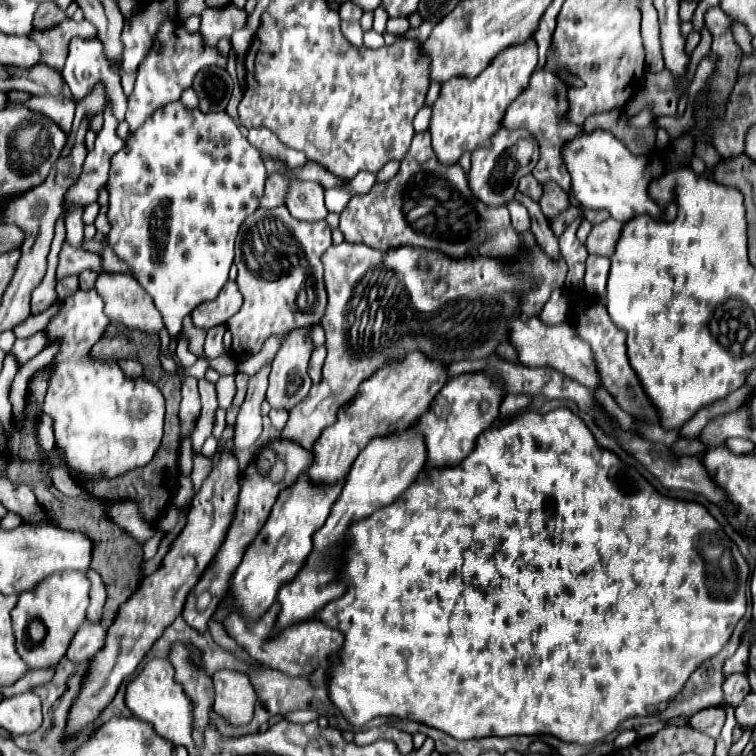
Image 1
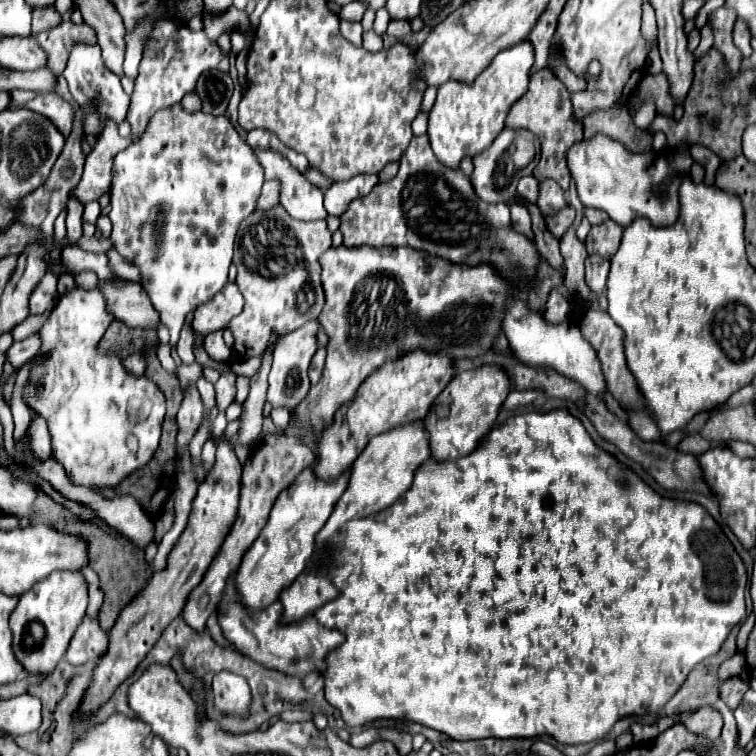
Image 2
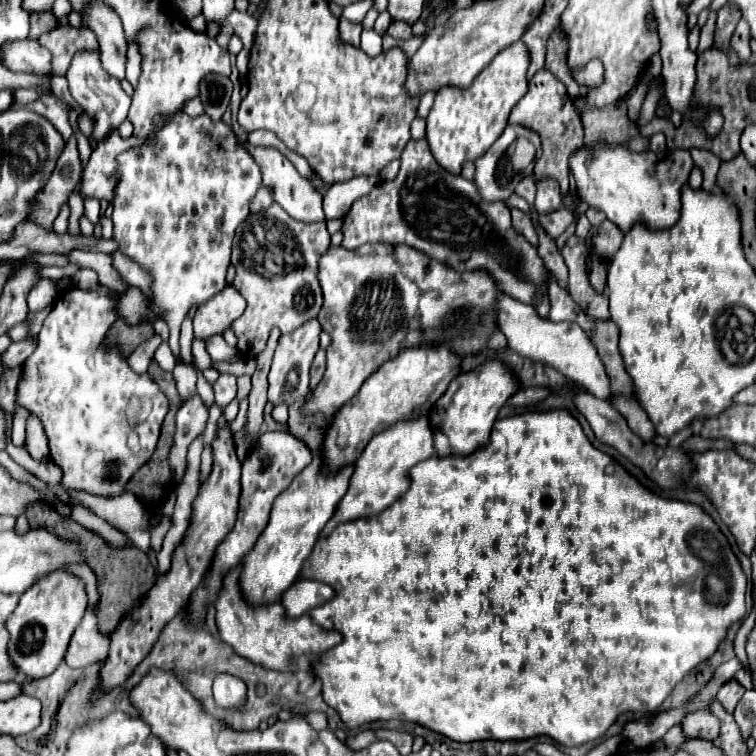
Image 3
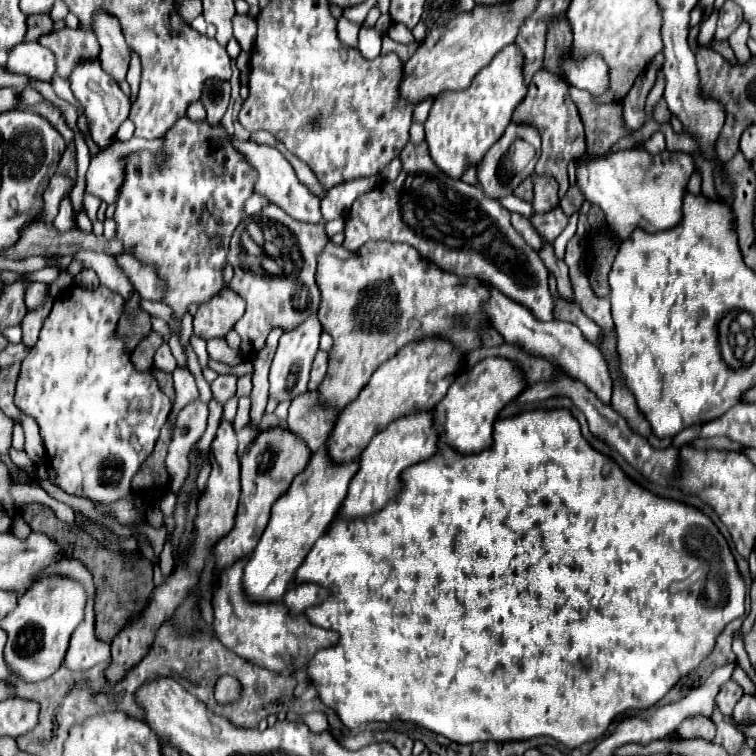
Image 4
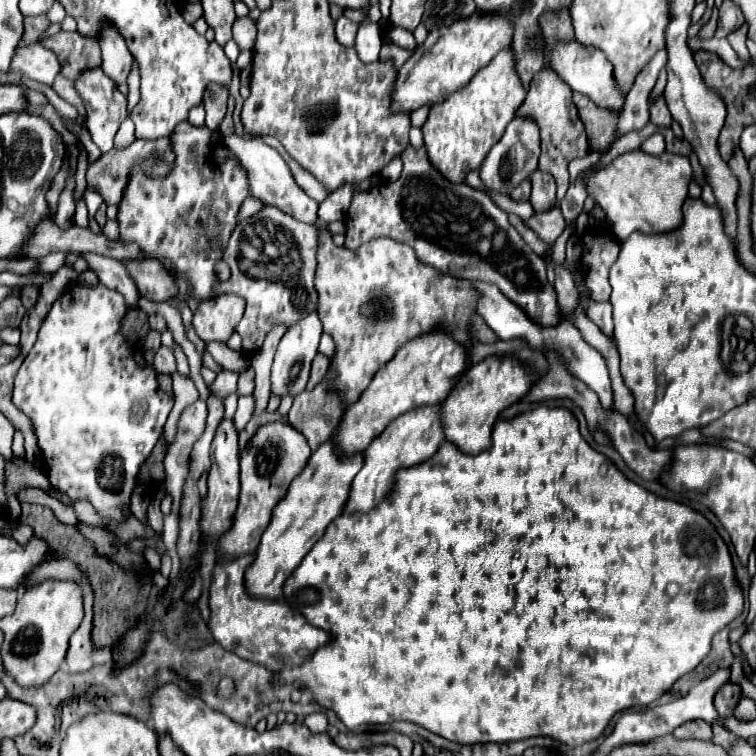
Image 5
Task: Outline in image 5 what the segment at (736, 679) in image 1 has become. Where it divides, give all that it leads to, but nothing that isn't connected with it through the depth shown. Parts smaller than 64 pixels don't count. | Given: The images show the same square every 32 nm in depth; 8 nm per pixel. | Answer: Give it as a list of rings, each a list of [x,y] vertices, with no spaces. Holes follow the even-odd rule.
[[[732,682],[724,684],[724,686],[716,692],[716,696],[714,696],[714,706],[716,706],[718,714],[720,714],[722,718],[732,716],[734,706],[738,704],[740,696],[742,696],[742,690],[740,690],[738,684],[732,684]]]

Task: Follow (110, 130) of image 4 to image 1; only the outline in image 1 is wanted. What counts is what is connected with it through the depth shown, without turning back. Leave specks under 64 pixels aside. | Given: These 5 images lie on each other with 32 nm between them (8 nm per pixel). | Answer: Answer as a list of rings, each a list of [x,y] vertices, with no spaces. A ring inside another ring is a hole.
[[[94,36],[90,40],[80,40],[80,38],[72,38],[70,40],[70,46],[68,46],[68,58],[66,58],[66,64],[64,64],[64,70],[62,70],[62,76],[74,96],[74,100],[82,100],[90,90],[92,86],[102,80],[106,84],[106,96],[108,100],[114,102],[114,116],[118,118],[118,122],[125,120],[126,114],[126,96],[122,92],[122,86],[120,86],[120,76],[116,72],[110,72],[108,68],[108,60],[104,60],[104,46],[100,44],[100,38]]]

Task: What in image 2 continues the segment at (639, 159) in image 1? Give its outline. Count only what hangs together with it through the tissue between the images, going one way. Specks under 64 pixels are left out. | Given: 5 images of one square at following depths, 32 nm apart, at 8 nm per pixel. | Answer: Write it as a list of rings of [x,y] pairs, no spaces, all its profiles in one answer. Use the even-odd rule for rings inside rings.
[[[596,134],[590,140],[580,140],[572,144],[568,150],[568,170],[572,174],[572,180],[576,184],[576,192],[580,202],[586,208],[598,208],[606,210],[608,216],[618,222],[620,226],[628,226],[634,218],[646,216],[652,220],[652,224],[672,224],[672,220],[678,218],[678,200],[676,200],[676,188],[678,184],[672,182],[668,186],[668,198],[656,198],[652,192],[656,184],[660,184],[670,174],[684,174],[690,170],[692,156],[688,152],[678,152],[674,158],[668,154],[632,154],[628,152],[620,142],[612,140],[606,134]]]

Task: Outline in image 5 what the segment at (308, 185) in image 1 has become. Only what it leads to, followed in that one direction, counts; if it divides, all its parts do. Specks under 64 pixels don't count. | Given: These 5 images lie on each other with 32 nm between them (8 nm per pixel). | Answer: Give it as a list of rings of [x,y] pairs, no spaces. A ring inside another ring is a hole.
[[[236,134],[232,136],[226,136],[224,140],[230,148],[230,152],[240,160],[240,164],[248,170],[248,176],[250,176],[250,188],[252,188],[252,194],[256,198],[260,198],[264,204],[268,206],[276,206],[280,208],[282,212],[294,216],[296,220],[300,222],[308,222],[308,224],[316,224],[318,222],[318,204],[316,200],[312,200],[294,180],[288,164],[284,162],[284,158],[274,150],[270,148],[268,144],[264,144],[262,140],[254,140],[254,138],[240,138]]]

